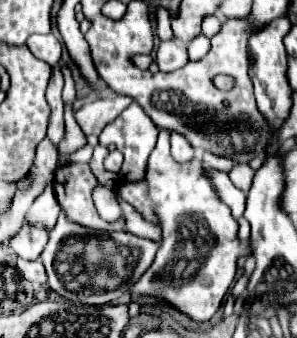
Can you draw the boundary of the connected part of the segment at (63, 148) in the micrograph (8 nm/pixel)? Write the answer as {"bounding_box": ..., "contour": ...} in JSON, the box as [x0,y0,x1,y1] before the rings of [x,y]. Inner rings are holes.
{"bounding_box":[58,102,88,156],"contour":[[[68,102],[68,104],[64,106],[64,138],[62,138],[62,142],[58,144],[58,150],[60,150],[60,154],[66,156],[66,152],[68,152],[68,154],[74,154],[76,150],[84,148],[86,144],[88,144],[88,142],[86,142],[86,136],[84,136],[84,132],[80,130],[80,126],[78,126],[76,120],[74,120],[72,102]]]}

